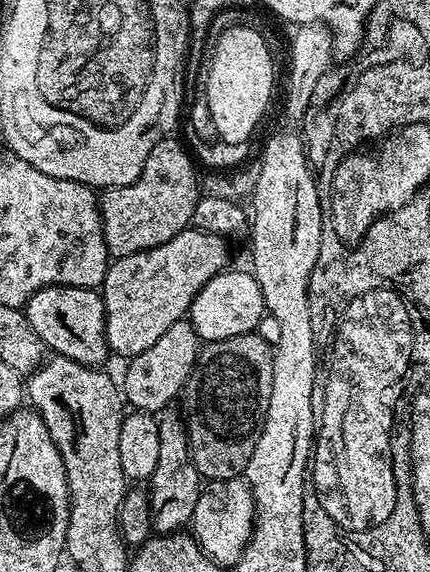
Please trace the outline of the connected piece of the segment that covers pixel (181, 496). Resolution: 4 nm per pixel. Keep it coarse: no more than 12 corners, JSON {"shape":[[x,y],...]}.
{"shape":[[156,415],[159,457],[147,480],[158,535],[192,523],[203,479],[189,455],[185,418]]}

